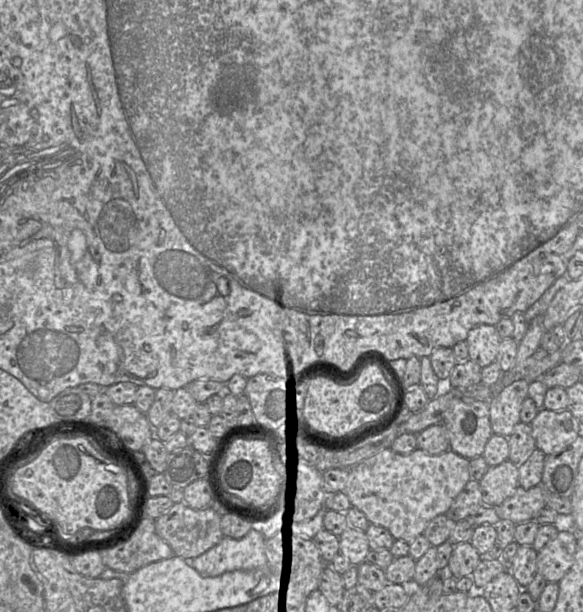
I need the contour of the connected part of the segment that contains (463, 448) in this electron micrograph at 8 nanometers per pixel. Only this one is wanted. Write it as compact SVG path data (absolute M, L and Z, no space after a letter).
M472 397L454 399L441 424L446 428L450 450L468 460L482 456L486 443L494 434L489 401Z

